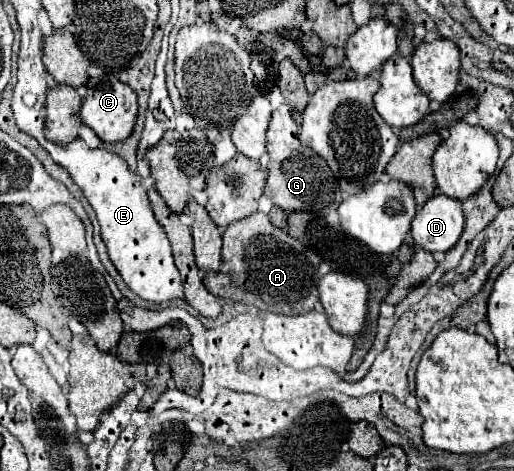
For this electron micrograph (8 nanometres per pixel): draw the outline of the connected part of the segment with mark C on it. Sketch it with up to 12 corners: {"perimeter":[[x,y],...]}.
{"perimeter":[[111,73],[91,77],[81,121],[105,143],[127,139],[137,93]]}

